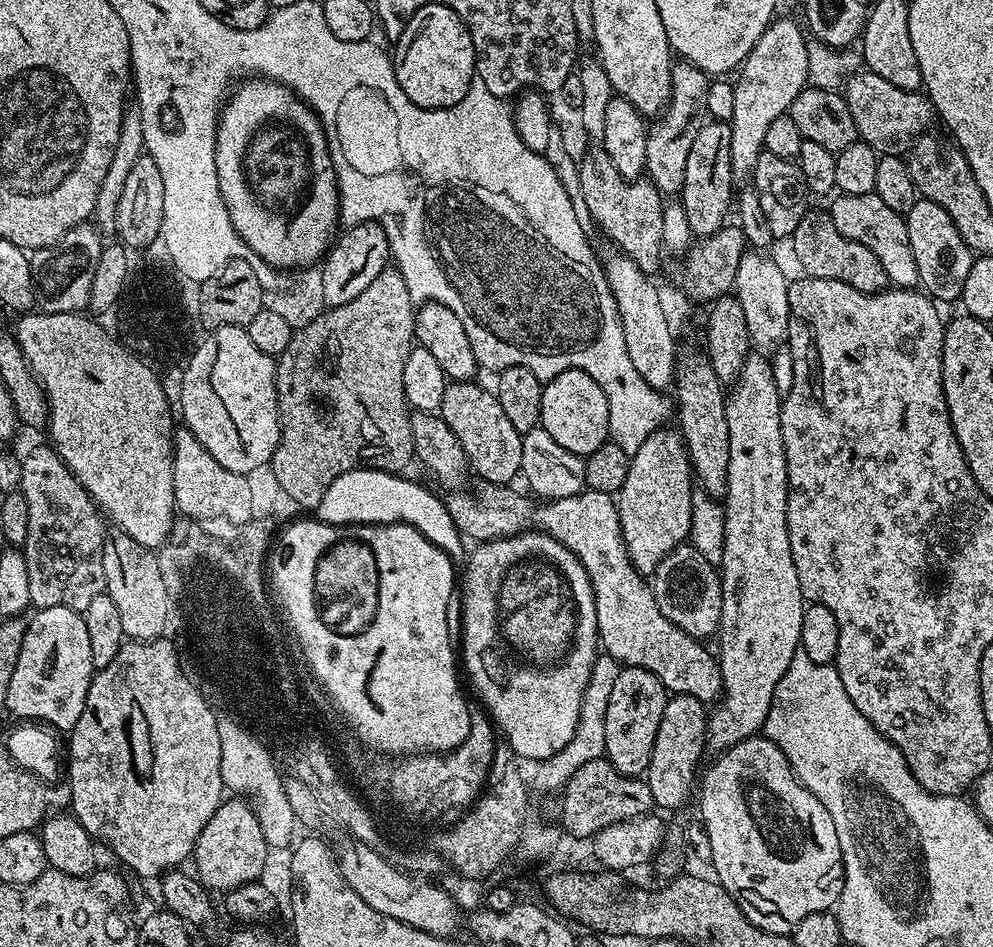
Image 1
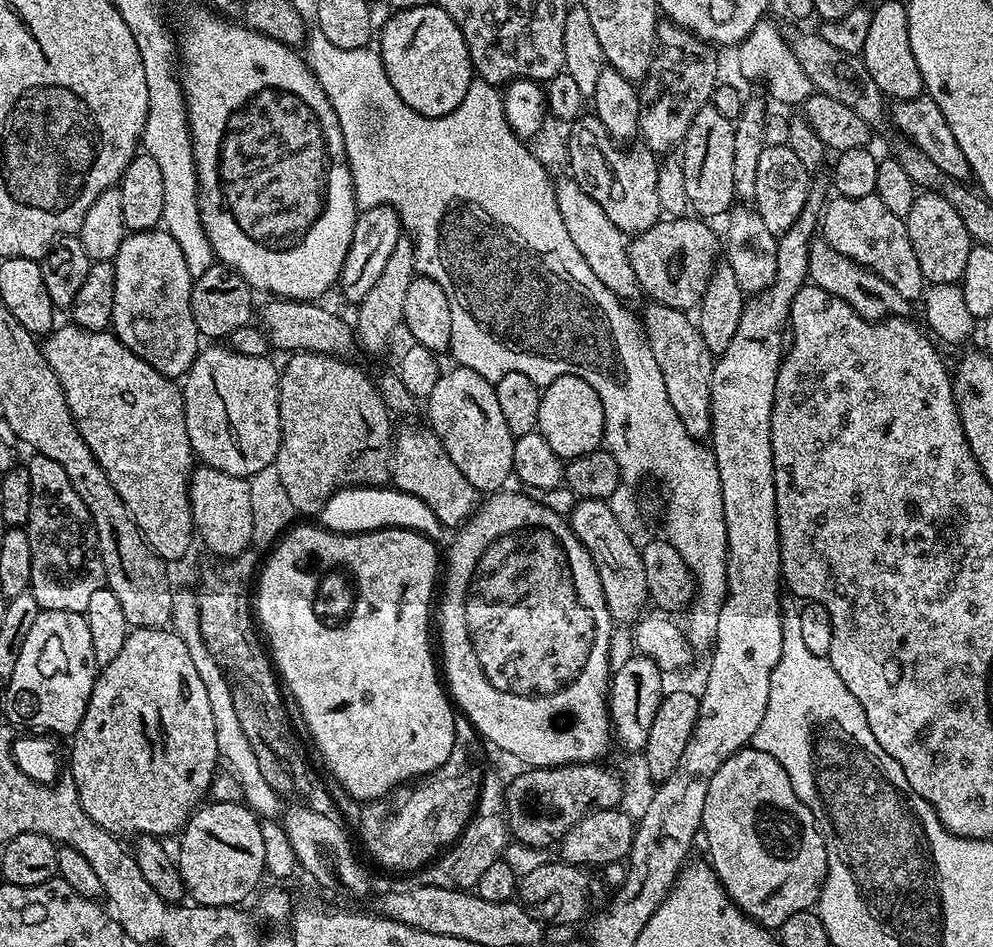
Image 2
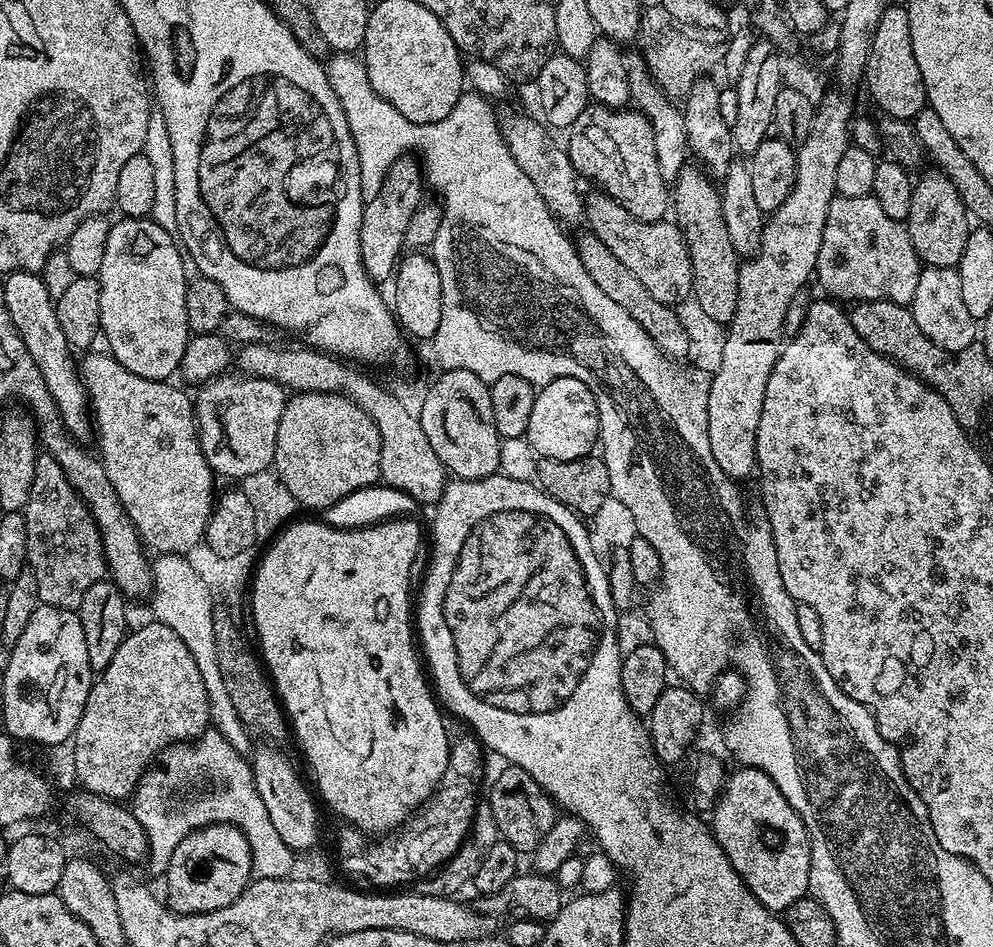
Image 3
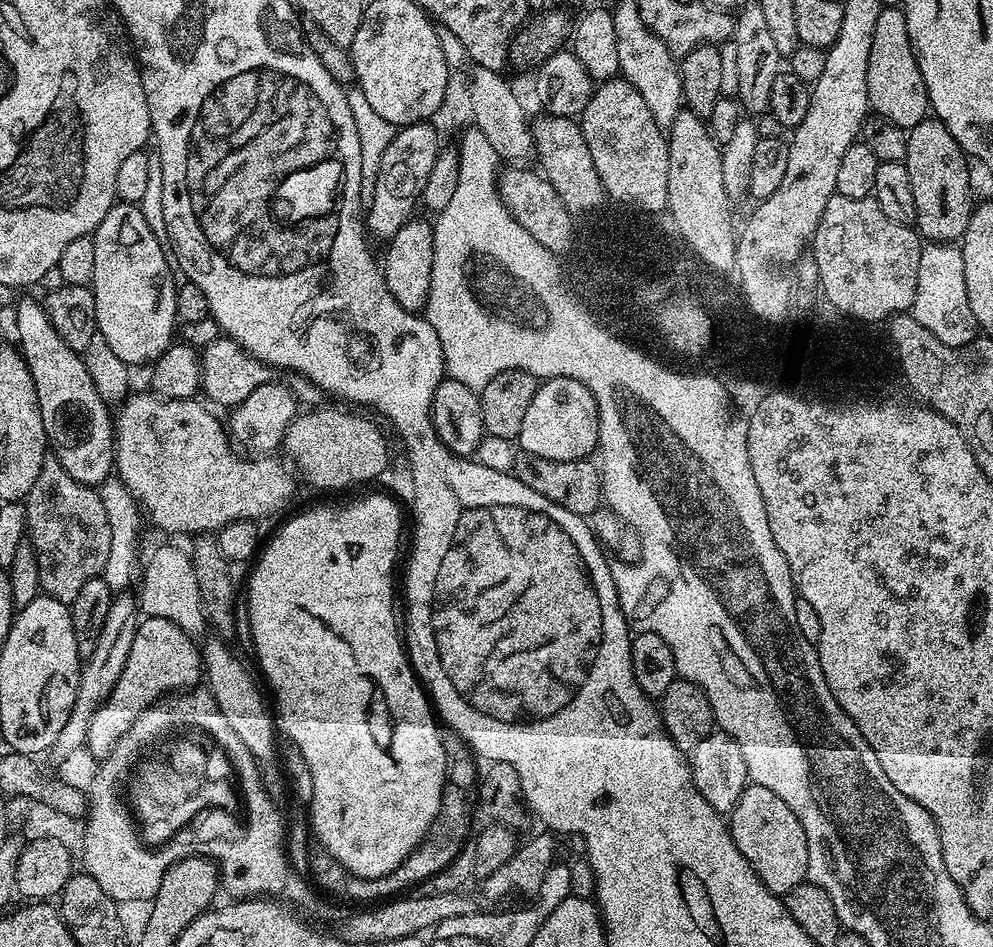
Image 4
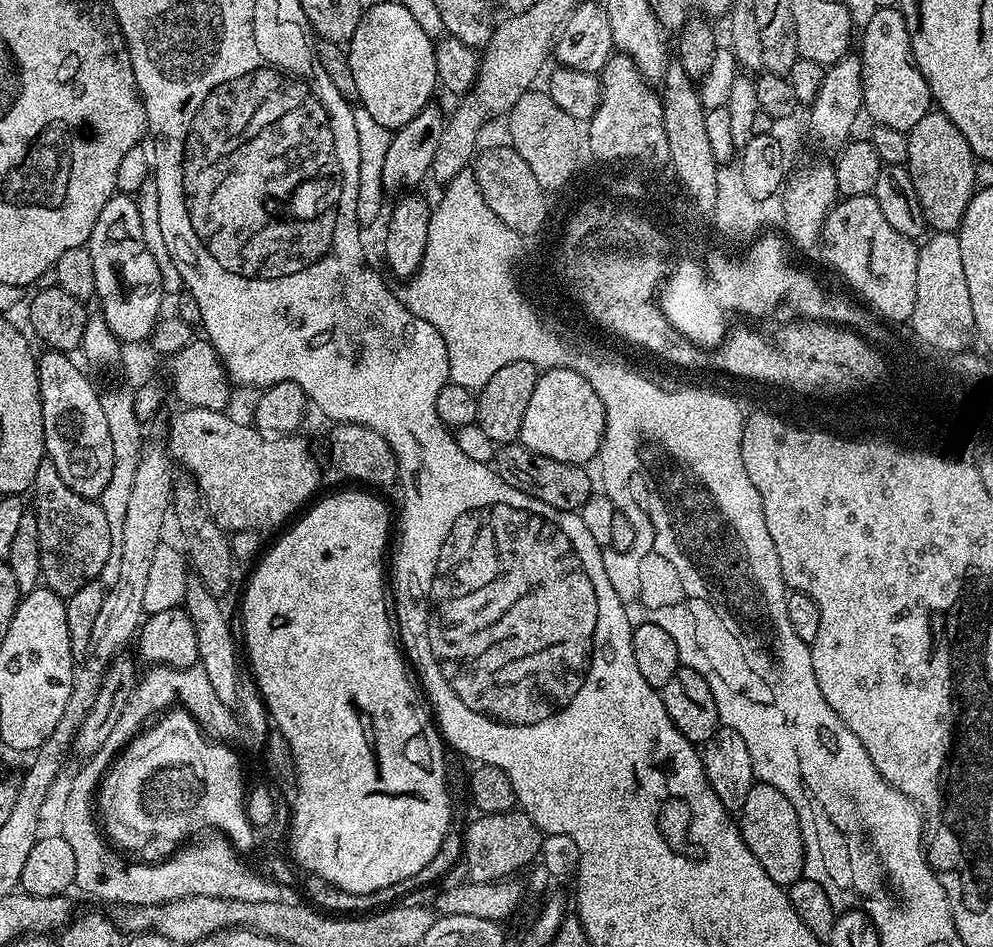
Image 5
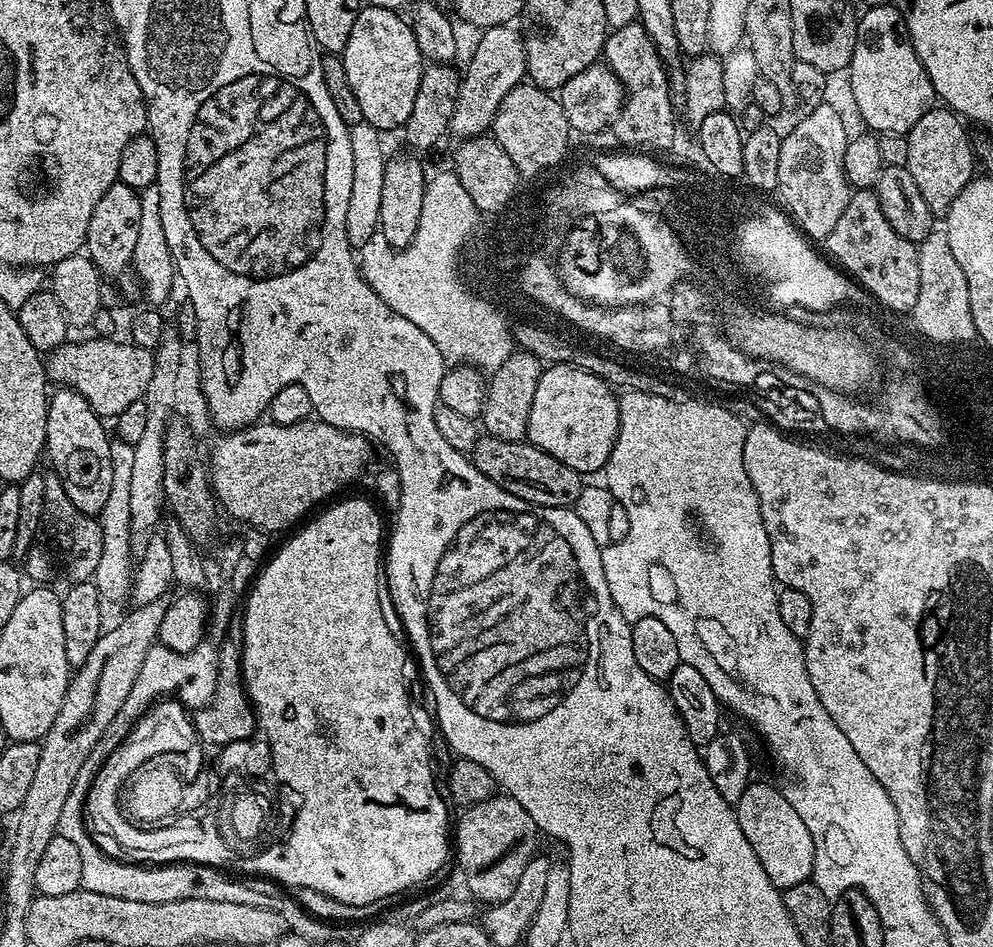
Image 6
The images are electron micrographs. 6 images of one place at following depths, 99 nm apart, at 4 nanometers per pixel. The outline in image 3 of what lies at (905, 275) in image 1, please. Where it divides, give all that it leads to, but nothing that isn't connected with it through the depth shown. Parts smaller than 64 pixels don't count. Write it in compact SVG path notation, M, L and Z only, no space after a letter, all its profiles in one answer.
M871 195L833 198L814 273L815 283L820 283L829 297L840 302L889 300L908 306L914 298L921 269L922 261L914 250L914 242L910 242L907 223L886 215Z

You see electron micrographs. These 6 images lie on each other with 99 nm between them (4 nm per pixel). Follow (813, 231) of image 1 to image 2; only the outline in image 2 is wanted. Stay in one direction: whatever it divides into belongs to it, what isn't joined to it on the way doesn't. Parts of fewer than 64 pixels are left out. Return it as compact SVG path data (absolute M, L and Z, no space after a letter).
M813 238L808 247L808 280L842 298L844 302L851 306L863 318L869 322L886 320L890 316L908 316L911 308L914 308L913 301L902 298L886 278L874 274L866 266L846 258L846 254L840 254L822 238Z

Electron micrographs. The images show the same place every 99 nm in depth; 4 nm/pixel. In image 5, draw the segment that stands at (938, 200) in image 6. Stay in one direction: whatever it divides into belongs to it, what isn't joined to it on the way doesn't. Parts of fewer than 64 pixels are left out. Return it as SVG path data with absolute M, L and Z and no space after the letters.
M929 110L918 122L918 126L910 129L908 134L908 163L906 165L910 178L914 182L914 190L918 190L918 202L922 202L924 223L933 233L955 233L966 214L966 206L970 206L973 192L977 191L976 164L977 157L972 147L966 142L962 130L950 122L950 118L939 110Z

